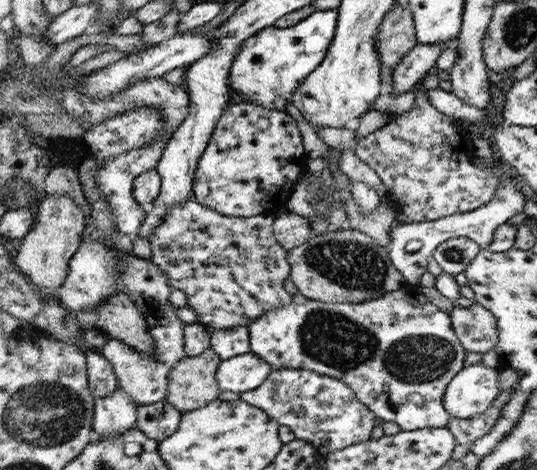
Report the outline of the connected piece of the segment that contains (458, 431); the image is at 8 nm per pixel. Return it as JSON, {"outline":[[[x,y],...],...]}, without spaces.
{"outline":[[[514,388],[502,390],[499,397],[490,406],[490,409],[487,409],[484,413],[478,413],[470,419],[458,419],[458,417],[451,416],[448,419],[447,428],[454,434],[458,445],[470,449],[477,439],[490,433],[490,430],[496,425],[498,417],[500,417],[501,409],[510,401],[514,392]]]}

